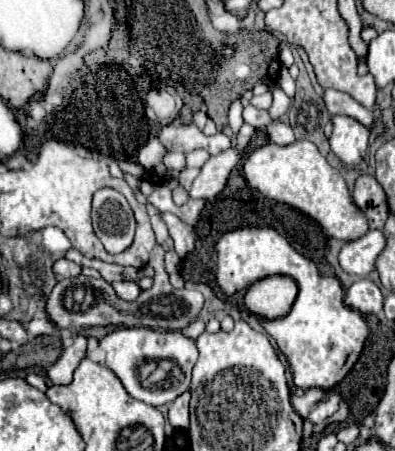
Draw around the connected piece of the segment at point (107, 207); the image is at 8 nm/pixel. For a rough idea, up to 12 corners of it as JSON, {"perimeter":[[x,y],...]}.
{"perimeter":[[115,189],[93,195],[93,229],[109,253],[133,243],[135,217]]}

